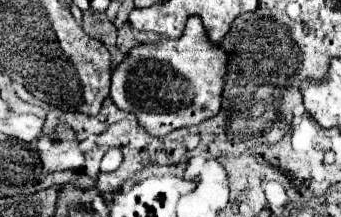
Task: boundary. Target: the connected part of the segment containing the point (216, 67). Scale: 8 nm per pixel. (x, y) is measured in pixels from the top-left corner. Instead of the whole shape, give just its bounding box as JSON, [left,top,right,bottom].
[111,16,227,136]

